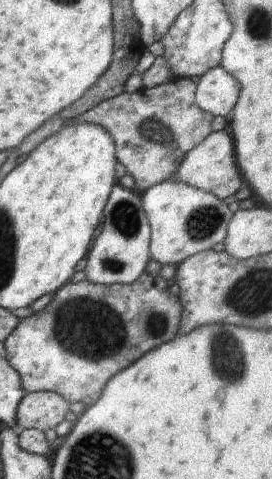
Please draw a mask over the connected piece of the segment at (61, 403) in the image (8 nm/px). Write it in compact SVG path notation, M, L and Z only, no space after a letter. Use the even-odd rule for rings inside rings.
M51 391L25 393L16 412L16 430L53 430L69 411L71 403Z

